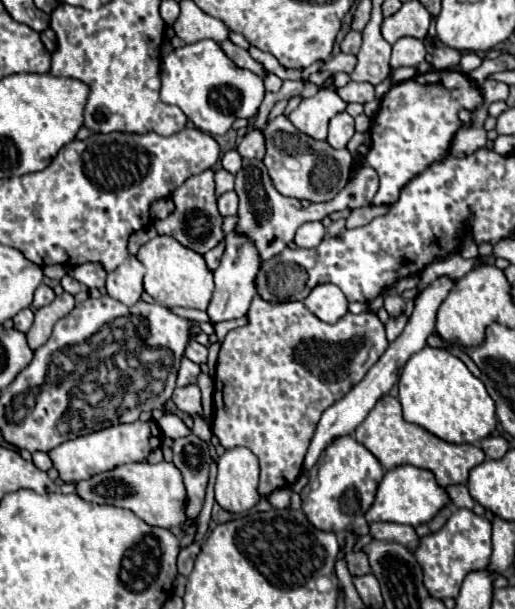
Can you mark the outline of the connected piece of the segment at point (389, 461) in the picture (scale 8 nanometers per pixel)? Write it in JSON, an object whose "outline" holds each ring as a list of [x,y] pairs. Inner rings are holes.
{"outline":[[[383,396],[375,404],[375,408],[367,414],[367,418],[355,428],[353,436],[357,438],[357,442],[365,444],[367,450],[375,454],[375,458],[381,462],[383,468],[389,470],[401,464],[411,464],[417,468],[431,470],[441,488],[467,484],[469,472],[485,462],[485,452],[481,452],[477,444],[449,444],[429,434],[425,428],[405,422],[405,418],[401,416],[401,404],[393,396]]]}

